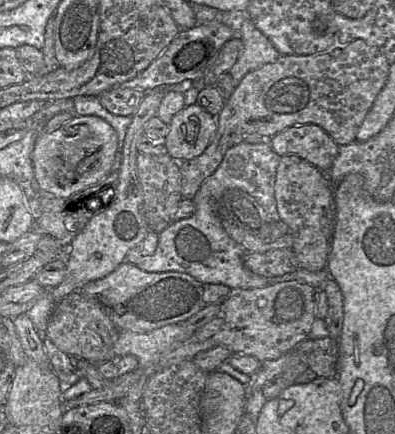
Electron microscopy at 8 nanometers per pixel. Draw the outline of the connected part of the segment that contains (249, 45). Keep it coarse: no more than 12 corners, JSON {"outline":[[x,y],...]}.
{"outline":[[248,17],[235,37],[242,48],[226,73],[234,88],[281,55]]}

